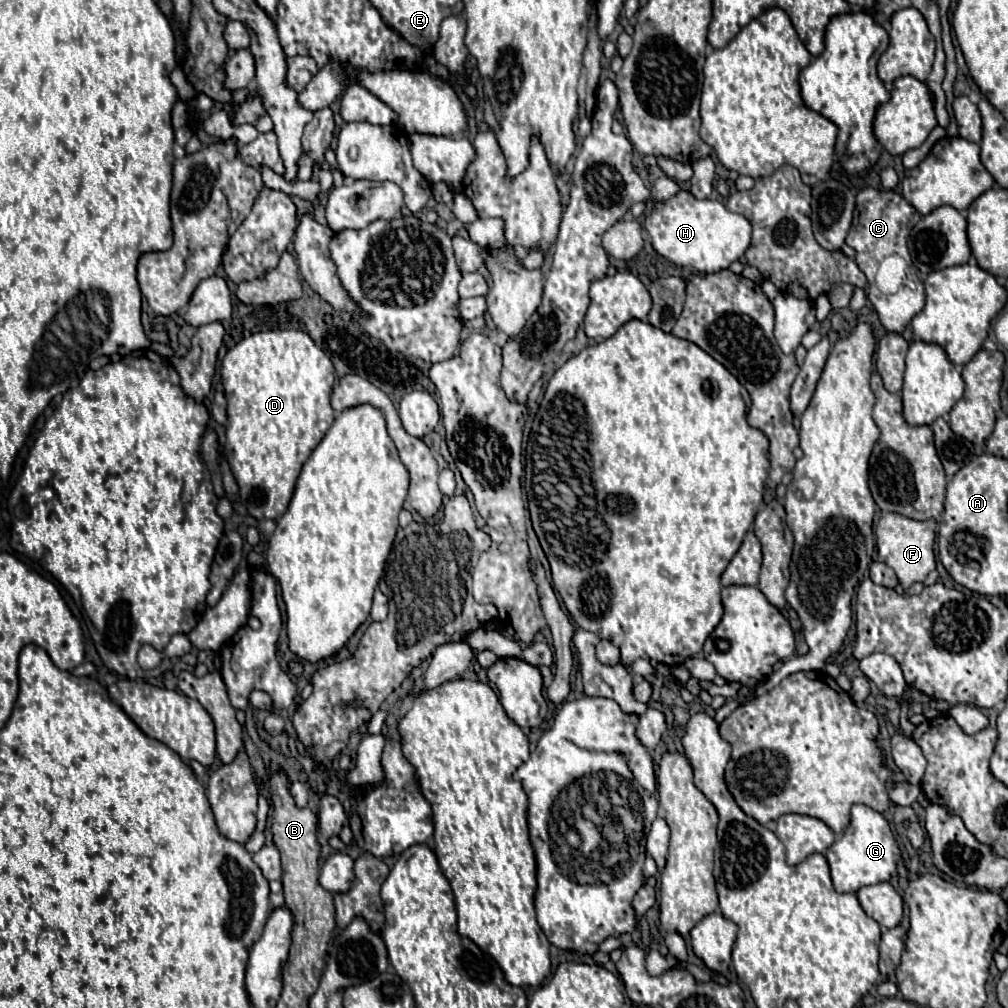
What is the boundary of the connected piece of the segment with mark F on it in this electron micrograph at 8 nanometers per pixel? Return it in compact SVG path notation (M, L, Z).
M884 513L876 525L876 549L878 561L884 561L890 569L894 569L902 589L906 591L912 583L924 581L930 571L936 569L934 559L934 537L936 537L936 521L916 521L904 517L900 513Z

